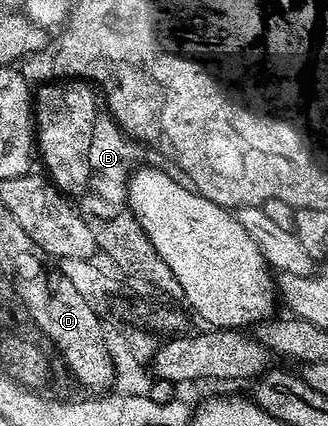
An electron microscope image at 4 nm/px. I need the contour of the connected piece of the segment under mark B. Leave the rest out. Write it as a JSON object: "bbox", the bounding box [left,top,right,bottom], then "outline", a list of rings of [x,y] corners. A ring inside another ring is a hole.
{"bbox":[84,91,148,218],"outline":[[[98,91],[92,95],[93,123],[87,148],[87,181],[84,193],[86,211],[99,218],[114,218],[128,209],[129,177],[142,167],[148,160],[148,147],[132,137],[128,137],[114,122],[109,109],[106,108],[104,97]],[[89,198],[89,199],[88,199]]]}

